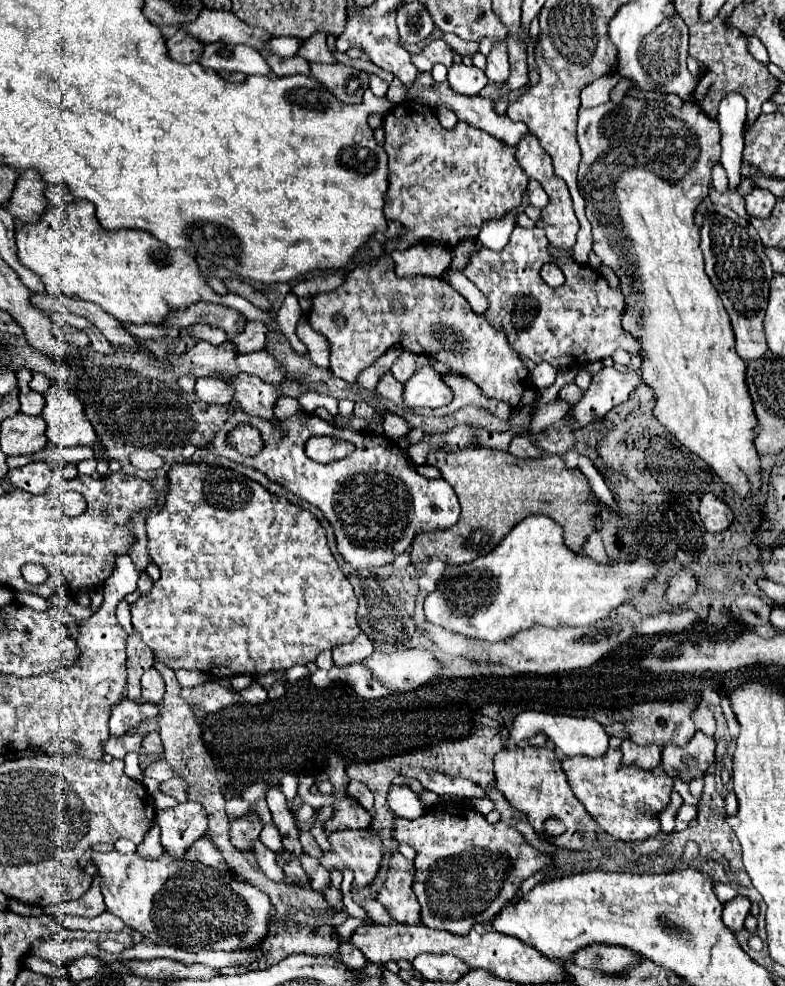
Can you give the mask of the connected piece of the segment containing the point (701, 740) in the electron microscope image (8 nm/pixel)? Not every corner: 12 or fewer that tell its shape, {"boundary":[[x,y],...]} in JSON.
{"boundary":[[696,732],[684,748],[666,746],[662,768],[694,780],[714,764],[714,738]]}

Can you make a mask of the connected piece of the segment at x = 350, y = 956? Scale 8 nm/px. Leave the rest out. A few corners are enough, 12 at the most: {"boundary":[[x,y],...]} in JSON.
{"boundary":[[340,942],[342,964],[362,970],[368,958],[352,942]]}

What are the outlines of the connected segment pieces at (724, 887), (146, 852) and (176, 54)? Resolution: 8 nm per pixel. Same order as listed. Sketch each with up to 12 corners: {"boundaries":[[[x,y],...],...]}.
{"boundaries":[[[722,882],[714,886],[722,904],[732,900],[736,892],[730,884]],[[154,824],[150,834],[138,846],[144,858],[158,858],[164,850],[158,842],[160,826]],[[176,32],[166,40],[170,58],[180,64],[196,62],[202,44]]]}

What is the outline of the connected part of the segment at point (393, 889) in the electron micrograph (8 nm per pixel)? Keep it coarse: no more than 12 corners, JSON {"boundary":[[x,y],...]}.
{"boundary":[[394,852],[376,900],[398,924],[420,924],[414,862]]}

